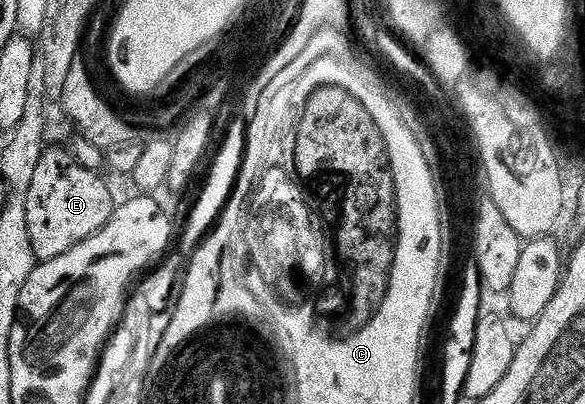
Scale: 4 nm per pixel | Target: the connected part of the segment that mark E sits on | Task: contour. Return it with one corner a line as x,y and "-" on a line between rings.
66,148
44,149
33,183
29,183
25,203
25,223
29,223
29,239
33,242
36,262
65,255
65,251
77,247
77,243
85,243
85,239
97,235
97,231
111,222
117,201
111,198
111,189
101,178
98,172
79,166

